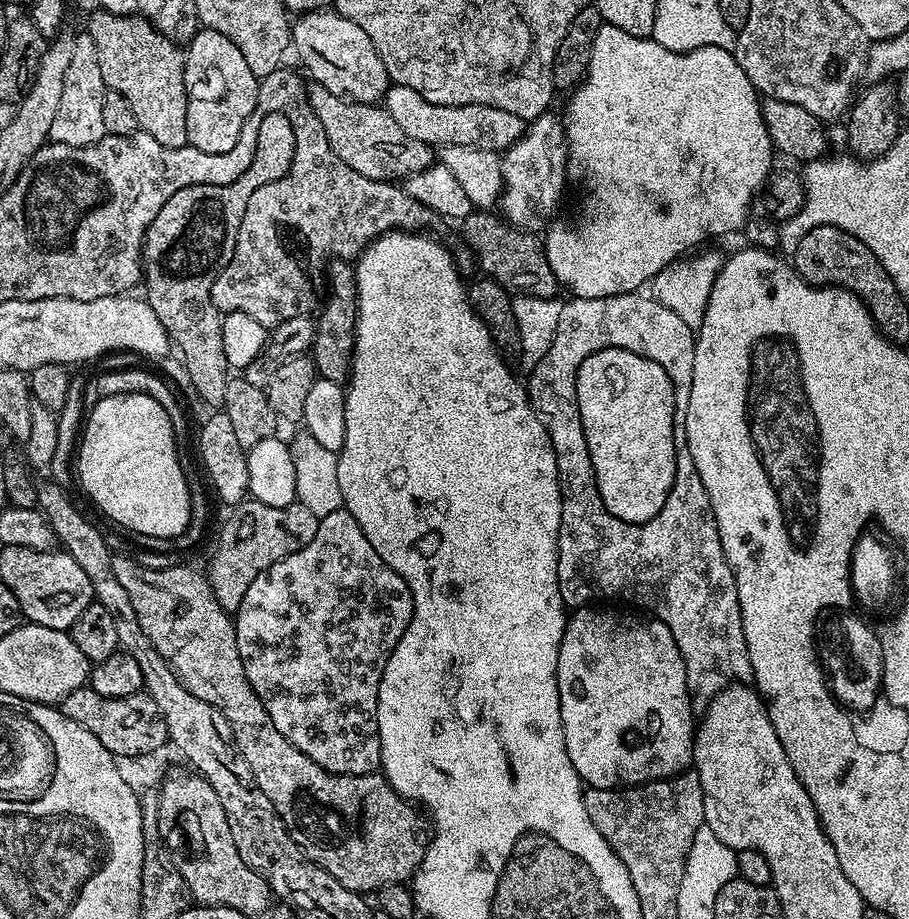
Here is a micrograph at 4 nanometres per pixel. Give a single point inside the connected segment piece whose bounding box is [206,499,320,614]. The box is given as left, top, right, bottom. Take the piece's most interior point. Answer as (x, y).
(256, 536)

